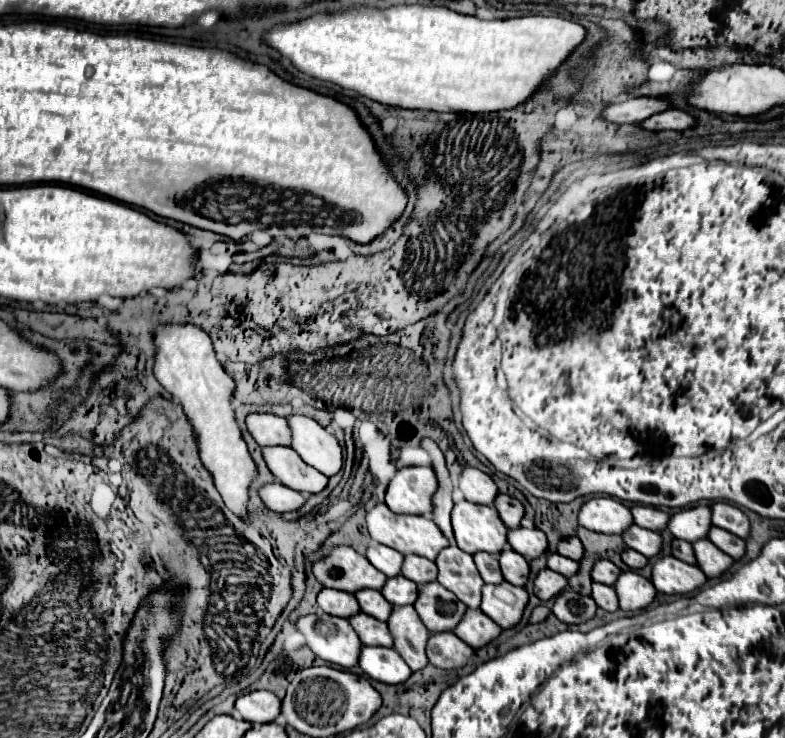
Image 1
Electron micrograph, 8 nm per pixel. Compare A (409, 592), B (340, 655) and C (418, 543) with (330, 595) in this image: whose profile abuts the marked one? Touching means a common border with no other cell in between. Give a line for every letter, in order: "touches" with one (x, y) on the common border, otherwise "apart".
A: apart
B: touches (331, 614)
C: apart

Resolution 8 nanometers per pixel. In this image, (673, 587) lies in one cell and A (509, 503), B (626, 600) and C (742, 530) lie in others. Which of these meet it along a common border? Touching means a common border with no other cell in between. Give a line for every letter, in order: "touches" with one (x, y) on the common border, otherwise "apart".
A: apart
B: touches (653, 585)
C: apart

